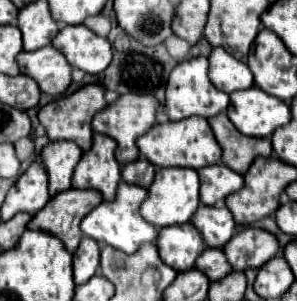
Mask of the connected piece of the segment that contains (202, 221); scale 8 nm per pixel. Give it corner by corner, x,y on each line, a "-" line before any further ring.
200,205
200,209
196,209
196,213
192,215
190,223
200,229
200,235
204,237
204,243
208,247
224,247
234,235
236,227
232,213
226,207
218,209
208,205

